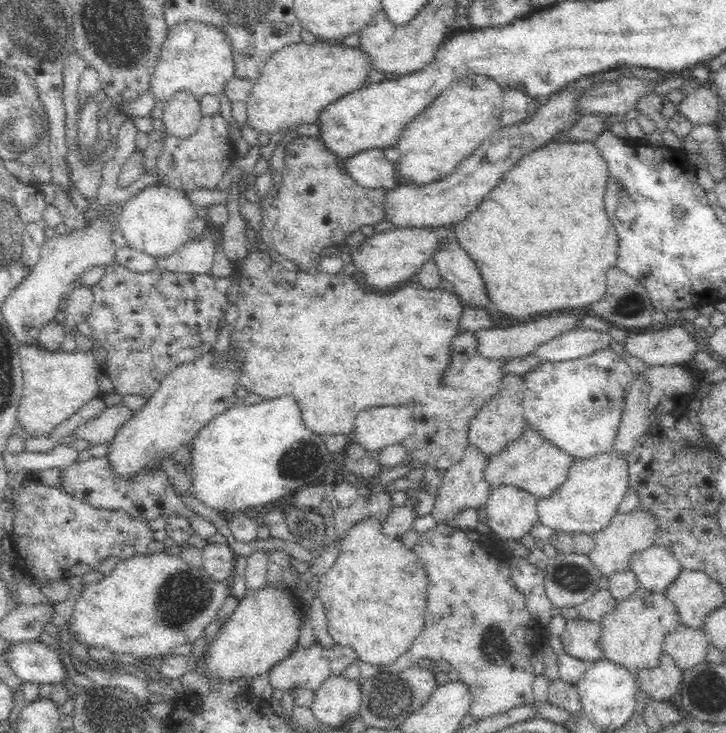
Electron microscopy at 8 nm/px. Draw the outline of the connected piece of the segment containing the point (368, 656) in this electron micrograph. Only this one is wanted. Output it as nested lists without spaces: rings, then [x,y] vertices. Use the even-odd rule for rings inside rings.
[[[378,515],[354,522],[340,539],[338,557],[318,578],[317,590],[334,642],[354,645],[360,660],[378,668],[406,652],[422,632],[429,584],[424,561],[404,544],[404,538],[386,534],[384,522]]]

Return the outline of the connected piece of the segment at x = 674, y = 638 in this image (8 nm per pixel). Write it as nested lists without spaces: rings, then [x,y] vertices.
[[[681,622],[667,634],[662,648],[663,652],[672,655],[678,666],[684,670],[706,658],[710,643],[704,628],[692,628]]]

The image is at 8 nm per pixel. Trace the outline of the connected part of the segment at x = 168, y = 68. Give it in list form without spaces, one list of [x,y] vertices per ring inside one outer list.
[[[186,19],[182,22],[177,22],[174,26],[169,28],[168,38],[164,42],[162,53],[159,62],[156,64],[153,70],[152,82],[150,82],[150,89],[154,89],[156,92],[157,100],[168,100],[171,94],[188,88],[194,91],[194,94],[200,98],[203,94],[212,93],[219,98],[220,112],[224,114],[224,118],[228,122],[228,132],[230,131],[229,125],[234,120],[232,116],[232,100],[226,93],[226,83],[236,75],[237,67],[237,51],[226,29],[218,23],[212,23],[210,21],[204,21],[204,19]]]

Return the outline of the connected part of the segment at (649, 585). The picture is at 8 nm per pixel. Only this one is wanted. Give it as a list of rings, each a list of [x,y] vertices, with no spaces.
[[[660,544],[634,551],[630,562],[640,587],[657,593],[664,593],[683,569],[676,553]]]

